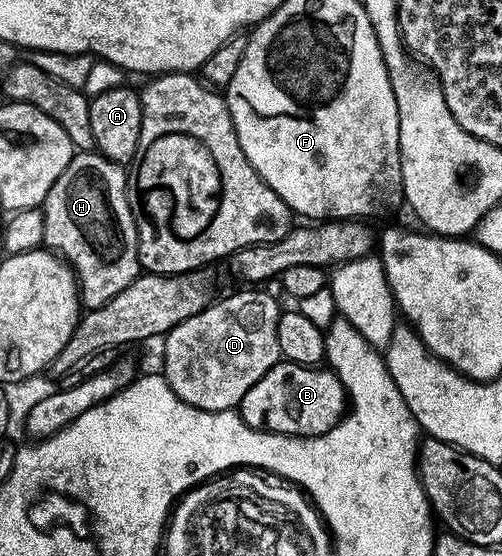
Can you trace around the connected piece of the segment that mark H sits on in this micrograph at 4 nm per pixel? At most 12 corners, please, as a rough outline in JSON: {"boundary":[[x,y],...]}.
{"boundary":[[78,152],[40,207],[83,309],[143,271],[128,172]]}

